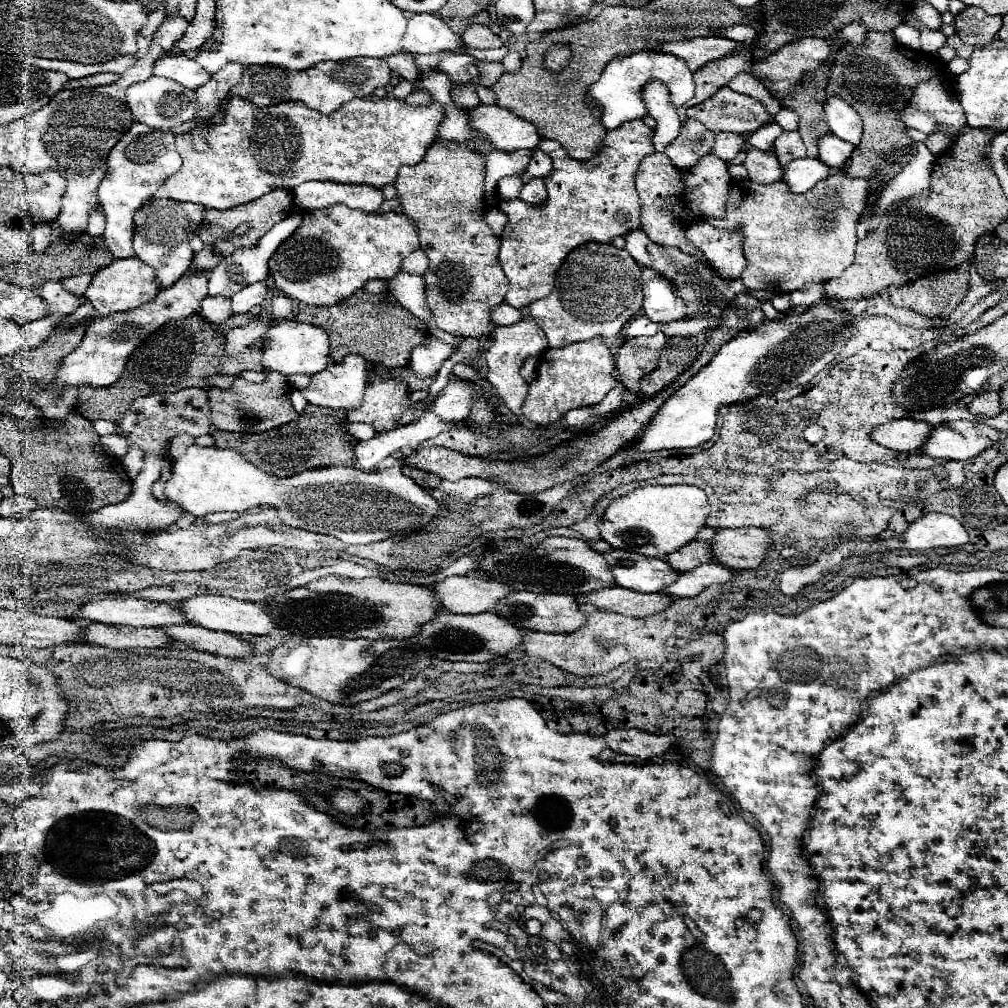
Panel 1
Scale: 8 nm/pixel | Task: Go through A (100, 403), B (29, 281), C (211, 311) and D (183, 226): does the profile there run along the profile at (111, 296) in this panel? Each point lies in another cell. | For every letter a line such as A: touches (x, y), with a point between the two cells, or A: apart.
A: apart
B: touches (104, 267)
C: apart
D: touches (150, 266)

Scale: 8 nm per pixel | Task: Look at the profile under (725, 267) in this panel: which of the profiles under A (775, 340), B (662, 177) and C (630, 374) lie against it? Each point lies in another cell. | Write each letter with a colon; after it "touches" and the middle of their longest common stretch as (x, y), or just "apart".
A: apart
B: touches (689, 242)
C: apart

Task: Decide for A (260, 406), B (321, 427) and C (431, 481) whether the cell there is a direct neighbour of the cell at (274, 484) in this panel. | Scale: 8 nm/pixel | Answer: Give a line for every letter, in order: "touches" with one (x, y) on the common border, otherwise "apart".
A: apart
B: touches (273, 474)
C: touches (412, 479)

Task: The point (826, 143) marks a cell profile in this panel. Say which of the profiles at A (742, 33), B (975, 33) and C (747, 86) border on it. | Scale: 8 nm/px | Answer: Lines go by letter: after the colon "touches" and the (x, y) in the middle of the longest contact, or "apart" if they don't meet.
A: apart
B: apart
C: apart

